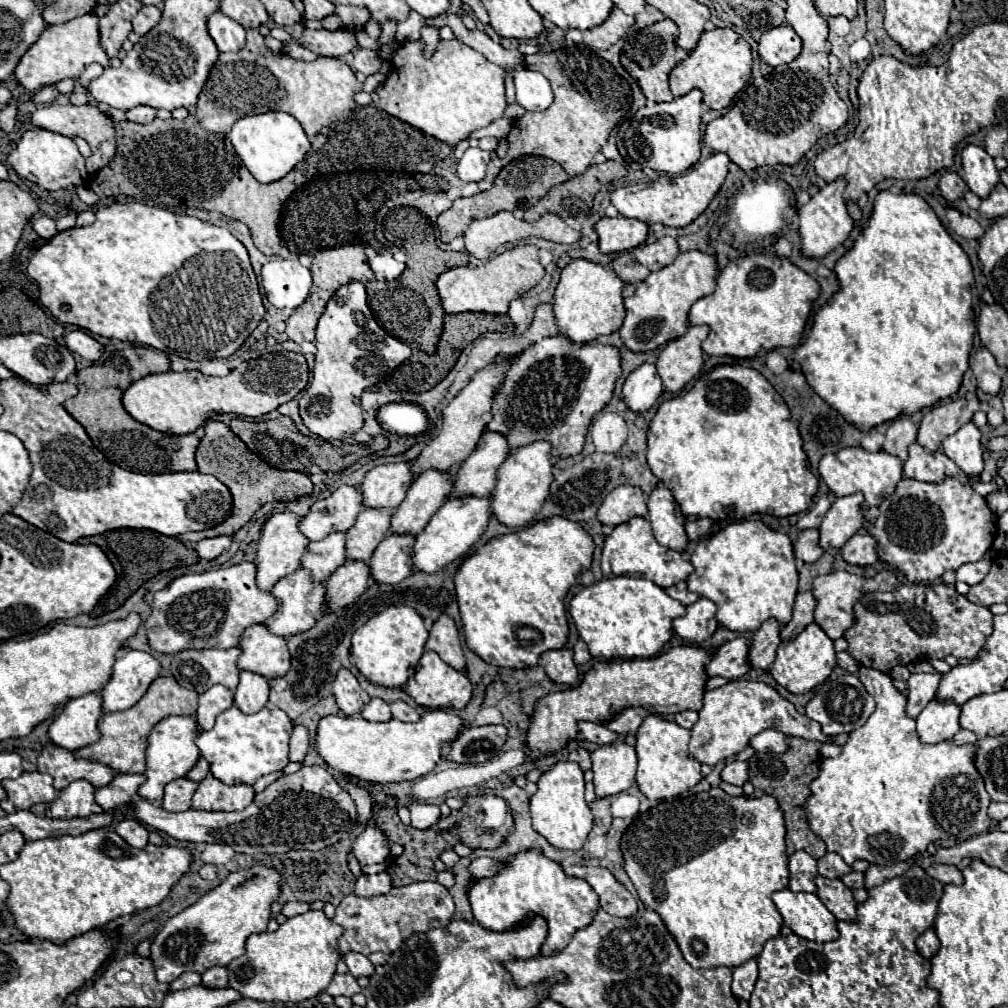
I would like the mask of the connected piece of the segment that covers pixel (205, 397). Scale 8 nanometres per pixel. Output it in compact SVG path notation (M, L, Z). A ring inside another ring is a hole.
M281 351L243 361L227 377L205 377L201 371L167 371L159 375L147 375L135 381L123 393L123 405L133 419L151 429L187 435L199 429L211 413L235 413L245 417L261 417L271 413L303 391L307 381L309 369L305 357L301 353Z

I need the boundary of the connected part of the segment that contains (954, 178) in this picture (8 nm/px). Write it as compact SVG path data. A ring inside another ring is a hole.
M943 173L941 175L941 181L939 181L939 189L941 189L941 195L945 201L957 201L957 199L963 199L965 191L967 191L967 185L965 181L957 175L957 173Z

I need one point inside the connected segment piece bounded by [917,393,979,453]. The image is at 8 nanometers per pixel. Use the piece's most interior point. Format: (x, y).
(944, 420)

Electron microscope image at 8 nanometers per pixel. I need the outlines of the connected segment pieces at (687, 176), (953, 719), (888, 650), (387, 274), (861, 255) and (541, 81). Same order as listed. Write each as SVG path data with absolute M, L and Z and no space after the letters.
M713 153L703 163L691 167L681 175L661 175L657 181L651 181L651 183L639 181L639 183L615 189L611 193L611 203L617 207L617 211L623 217L633 217L647 225L663 223L669 227L687 227L707 209L707 205L723 185L729 163L731 159L725 153Z
M931 701L917 717L917 735L921 743L949 741L959 731L959 707L953 703Z
M903 583L893 591L863 593L861 601L853 605L853 611L855 621L843 635L849 643L847 653L863 667L871 667L881 673L891 673L897 665L907 667L917 659L943 659L947 655L953 655L957 659L975 659L983 649L987 637L993 633L993 613L987 607L973 605L965 595L959 595L953 585L945 583Z
M369 247L369 249L367 249L367 257L369 257L371 269L375 271L375 275L377 275L379 281L393 281L393 279L397 279L397 277L403 273L403 269L405 269L405 263L397 261L391 251L377 253L377 251L373 251L373 249Z
M881 191L875 199L873 215L867 221L863 233L857 237L851 251L847 251L837 263L835 273L841 283L841 291L835 293L827 305L823 305L815 317L811 333L807 335L805 343L799 345L793 351L793 359L801 365L803 375L811 389L825 399L833 409L837 409L851 425L857 425L861 431L871 431L875 425L881 425L885 421L893 421L899 415L913 415L921 411L923 407L931 407L933 403L947 399L959 391L963 373L969 368L969 351L973 348L973 333L975 333L975 315L973 312L973 270L967 253L961 249L961 245L947 233L947 229L941 225L939 217L933 213L933 209L919 197L919 195L907 195L907 193L891 193Z
M521 69L513 77L515 91L517 91L517 103L525 107L527 111L545 111L553 103L553 91L539 71Z

